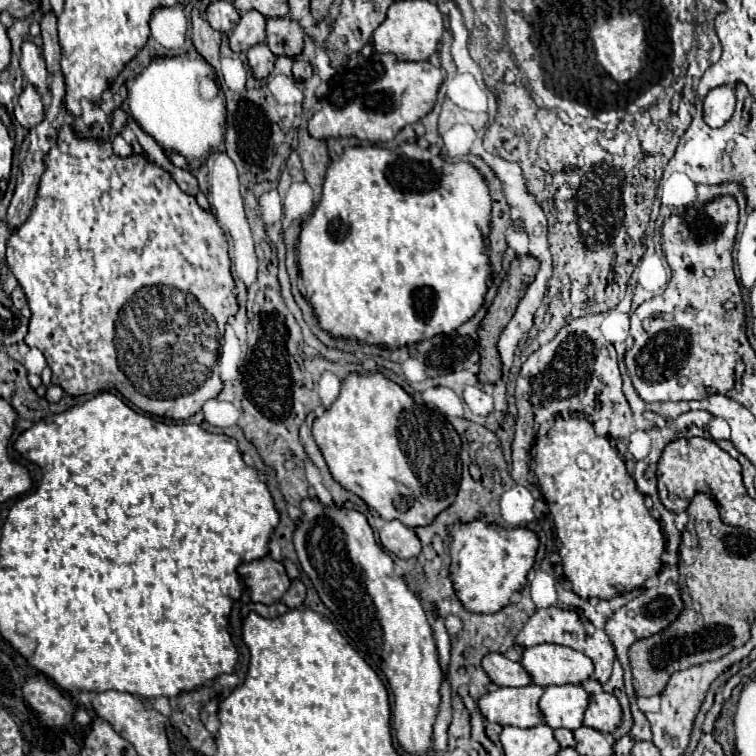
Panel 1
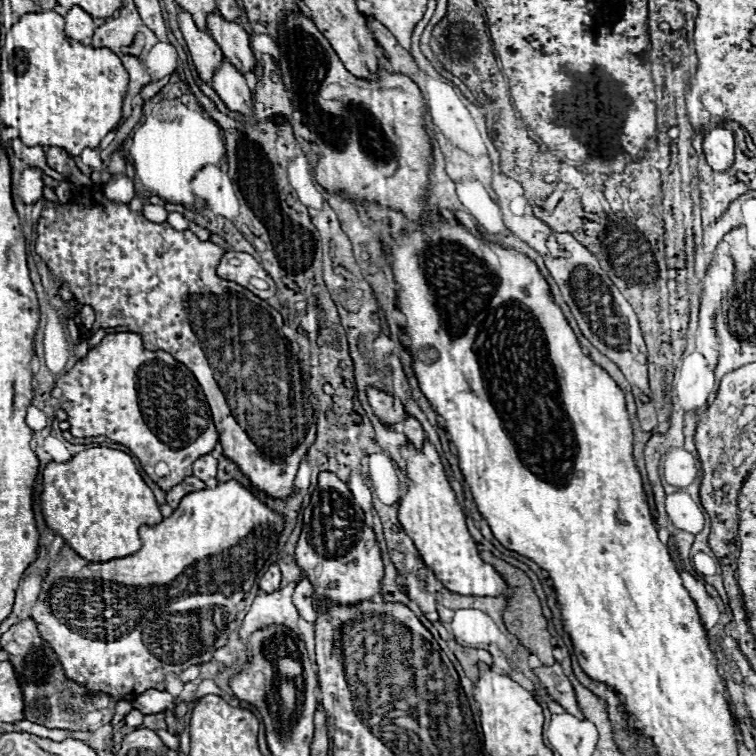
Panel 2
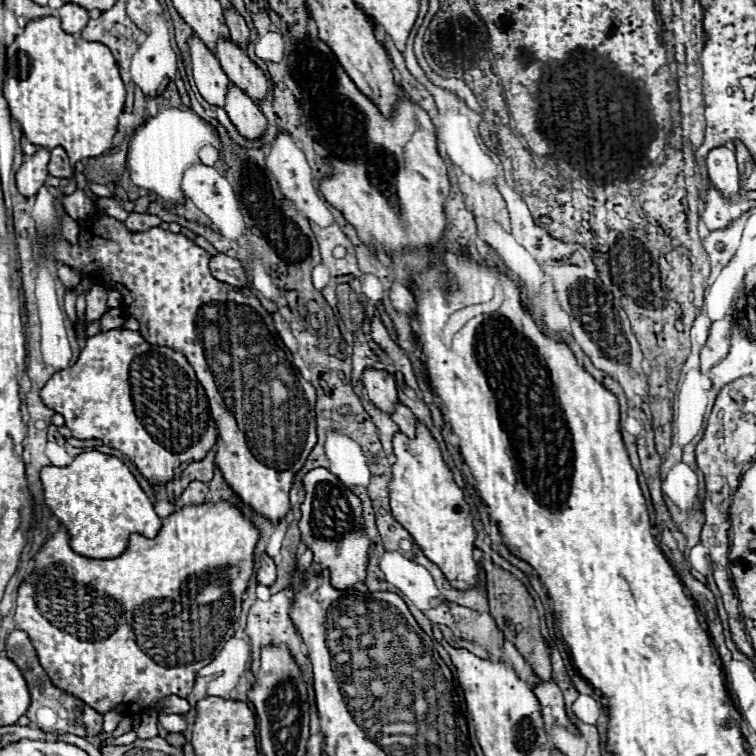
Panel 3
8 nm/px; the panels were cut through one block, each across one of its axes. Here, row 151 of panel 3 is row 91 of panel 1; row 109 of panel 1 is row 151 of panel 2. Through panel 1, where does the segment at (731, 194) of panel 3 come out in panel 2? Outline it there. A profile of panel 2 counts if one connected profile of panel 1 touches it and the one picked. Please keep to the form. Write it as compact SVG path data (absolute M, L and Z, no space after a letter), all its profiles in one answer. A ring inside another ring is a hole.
M716 126L704 136L704 154L706 162L714 172L726 172L734 164L734 136L730 130Z

